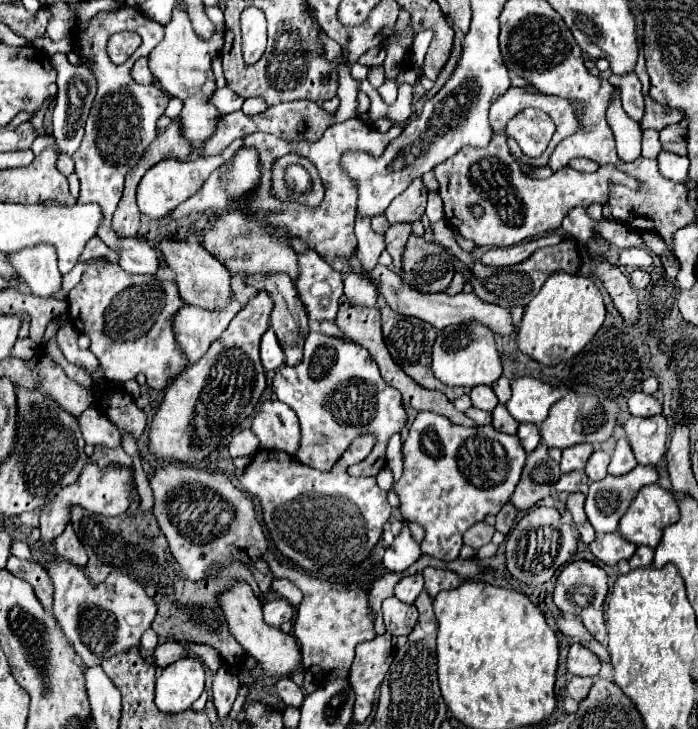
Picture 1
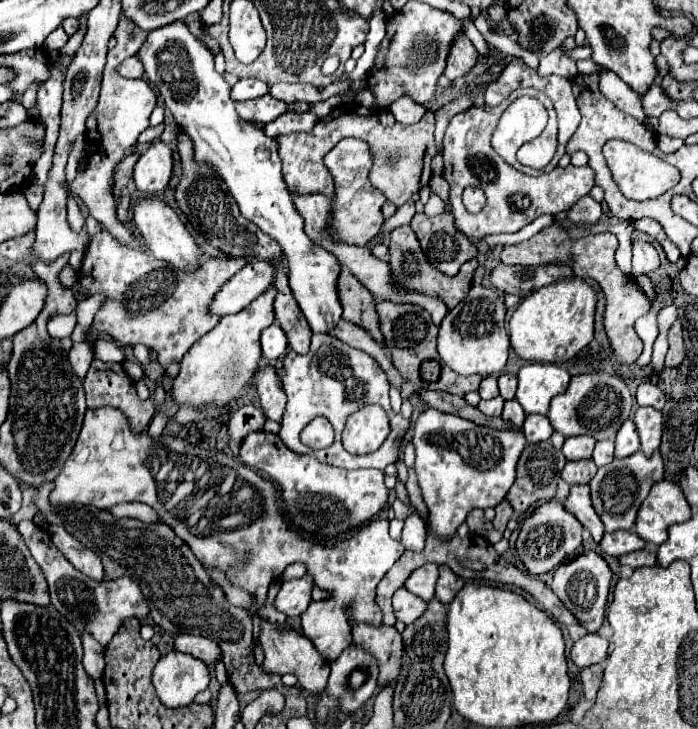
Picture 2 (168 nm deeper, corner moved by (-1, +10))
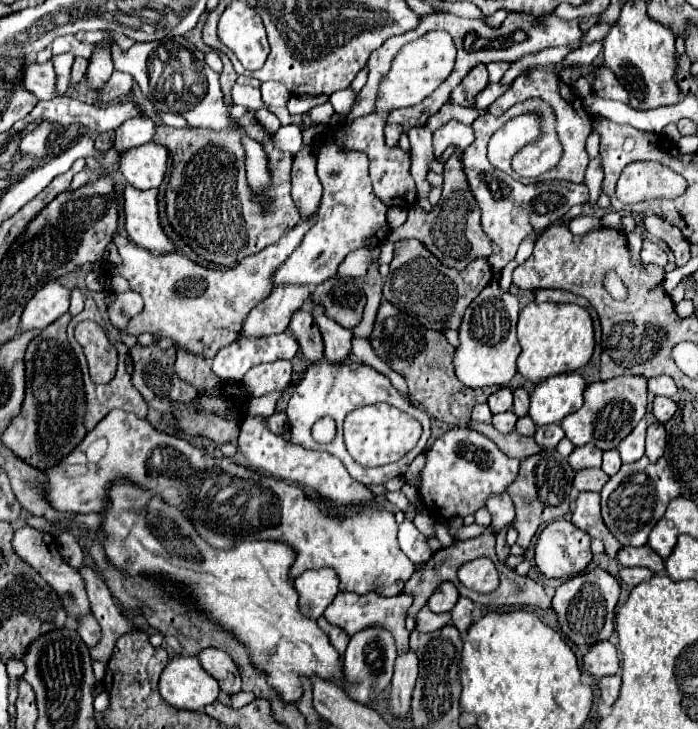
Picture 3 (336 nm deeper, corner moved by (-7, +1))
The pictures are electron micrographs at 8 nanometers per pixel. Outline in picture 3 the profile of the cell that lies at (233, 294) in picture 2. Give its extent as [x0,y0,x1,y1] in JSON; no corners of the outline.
[274,141,386,287]

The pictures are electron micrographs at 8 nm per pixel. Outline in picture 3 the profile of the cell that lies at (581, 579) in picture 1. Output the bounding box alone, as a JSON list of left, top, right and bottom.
[552,569,620,645]

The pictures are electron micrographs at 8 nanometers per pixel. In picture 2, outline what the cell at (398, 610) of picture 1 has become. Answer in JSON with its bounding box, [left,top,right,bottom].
[392,588,426,624]

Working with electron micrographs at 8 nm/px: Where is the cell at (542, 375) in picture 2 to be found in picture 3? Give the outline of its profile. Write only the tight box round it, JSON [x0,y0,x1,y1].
[530,373,586,427]

